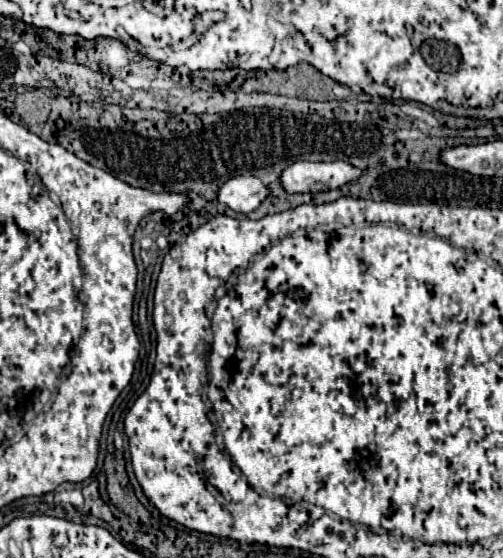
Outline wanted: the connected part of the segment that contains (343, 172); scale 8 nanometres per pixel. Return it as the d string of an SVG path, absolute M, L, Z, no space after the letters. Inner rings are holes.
M294 162L280 174L280 182L288 194L298 194L340 188L358 176L360 170L348 162Z

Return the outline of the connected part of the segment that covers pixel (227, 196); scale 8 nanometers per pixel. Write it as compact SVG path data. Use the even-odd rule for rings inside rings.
M236 176L218 190L218 202L226 204L234 212L248 214L256 210L268 198L268 194L270 190L258 178Z

